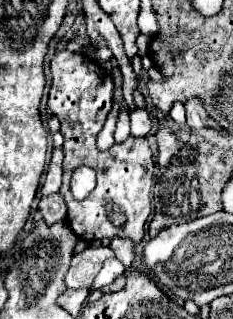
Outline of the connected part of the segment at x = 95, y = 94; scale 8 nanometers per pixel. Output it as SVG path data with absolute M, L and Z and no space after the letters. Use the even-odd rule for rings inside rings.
M58 51L50 63L52 71L52 87L50 87L50 99L48 109L60 119L60 133L64 137L64 177L60 195L64 197L68 205L66 221L70 229L82 239L91 241L112 237L124 237L134 243L134 247L144 239L146 233L146 221L152 213L152 185L154 185L154 157L152 149L146 137L128 137L124 143L114 145L108 151L100 151L96 147L96 135L100 133L112 105L112 91L114 81L112 75L100 67L96 61L88 59L82 53L70 53L70 51ZM88 165L94 171L98 171L98 185L92 191L92 197L84 201L76 201L70 193L70 175L74 167ZM112 201L120 207L122 213L128 217L128 225L120 231L116 229L108 217L104 205Z

